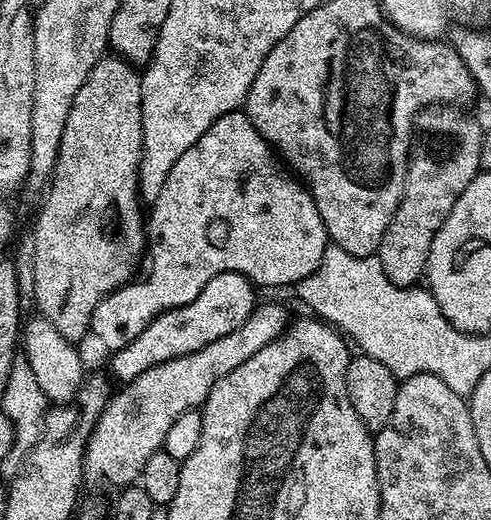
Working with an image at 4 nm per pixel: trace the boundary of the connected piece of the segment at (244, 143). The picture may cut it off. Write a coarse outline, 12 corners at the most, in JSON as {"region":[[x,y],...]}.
{"region":[[245,110],[172,165],[113,353],[220,273],[293,288],[328,236]]}

